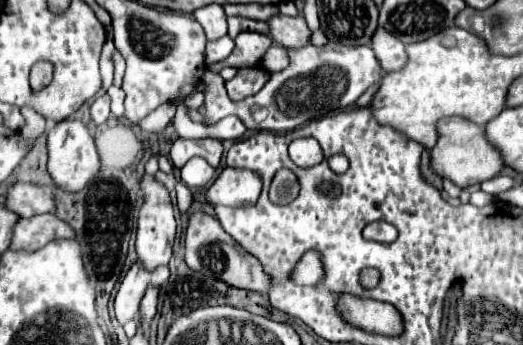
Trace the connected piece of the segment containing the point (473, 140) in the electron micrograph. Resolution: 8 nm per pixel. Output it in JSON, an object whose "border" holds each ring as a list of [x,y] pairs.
{"border":[[[446,117],[438,121],[438,133],[438,143],[430,151],[430,163],[440,177],[452,179],[458,187],[470,187],[504,171],[506,163],[502,159],[502,153],[486,139],[484,125],[476,125],[472,121],[466,121],[464,117]]]}

